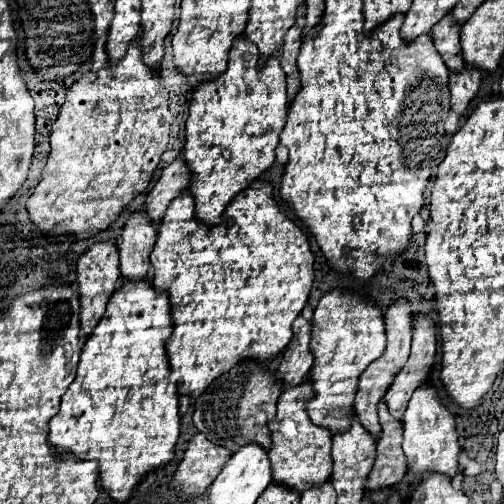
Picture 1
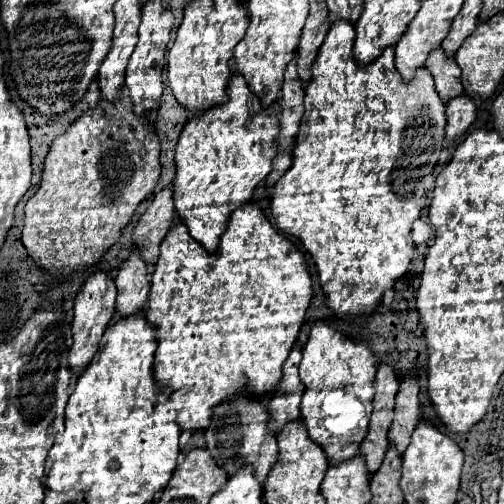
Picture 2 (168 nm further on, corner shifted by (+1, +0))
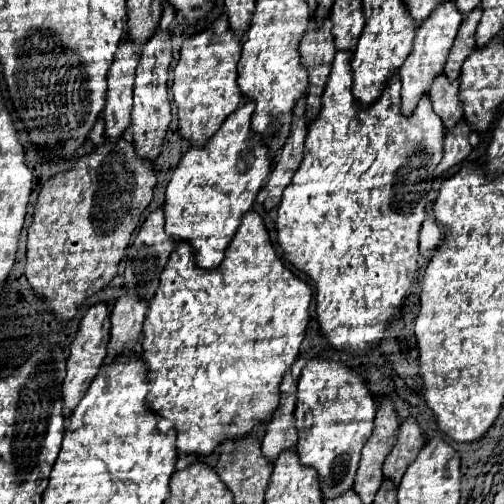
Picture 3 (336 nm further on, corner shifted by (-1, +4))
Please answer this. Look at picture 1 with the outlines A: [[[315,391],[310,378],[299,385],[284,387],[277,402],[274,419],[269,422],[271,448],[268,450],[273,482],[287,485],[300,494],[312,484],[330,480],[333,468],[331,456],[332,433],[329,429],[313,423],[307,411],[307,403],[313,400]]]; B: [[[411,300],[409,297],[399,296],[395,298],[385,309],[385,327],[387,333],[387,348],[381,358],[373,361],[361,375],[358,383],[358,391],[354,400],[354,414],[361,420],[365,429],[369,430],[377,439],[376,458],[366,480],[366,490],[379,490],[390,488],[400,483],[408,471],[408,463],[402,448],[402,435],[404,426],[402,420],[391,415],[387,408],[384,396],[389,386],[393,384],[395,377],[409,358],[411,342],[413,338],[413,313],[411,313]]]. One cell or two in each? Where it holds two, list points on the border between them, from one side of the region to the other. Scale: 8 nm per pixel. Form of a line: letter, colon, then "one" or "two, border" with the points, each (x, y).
A: one
B: two, border (383, 398), (376, 404), (377, 420), (380, 427), (377, 439)

